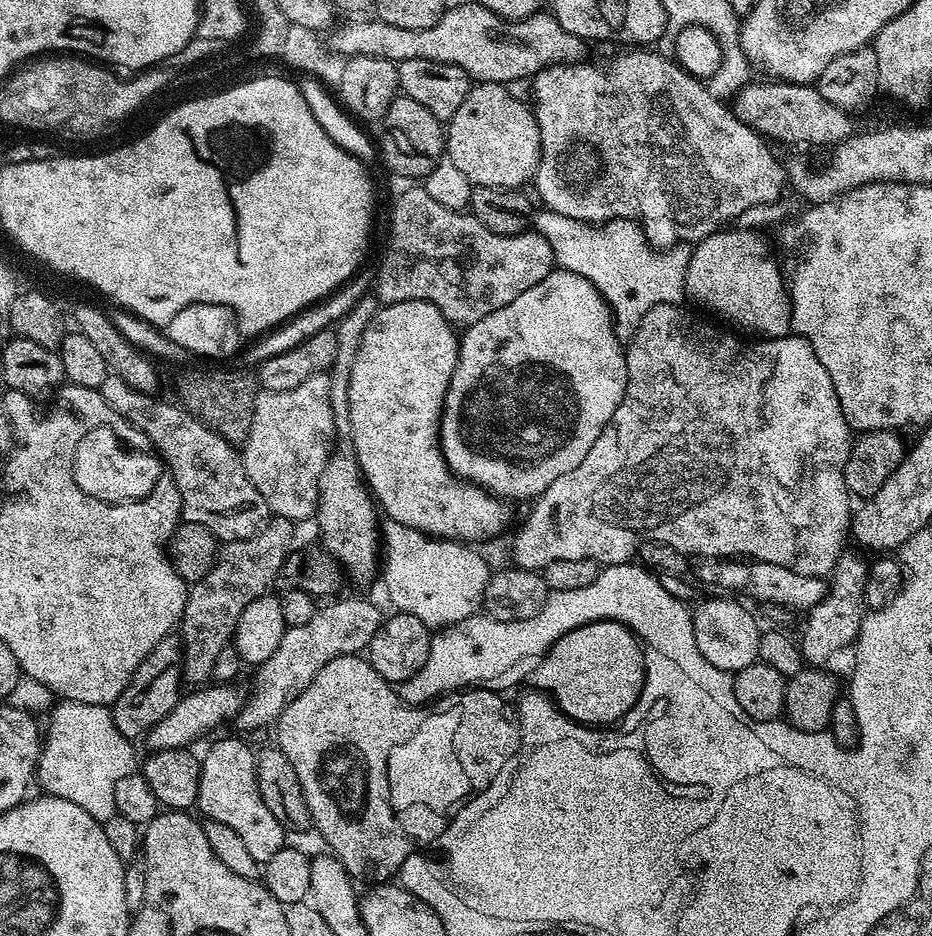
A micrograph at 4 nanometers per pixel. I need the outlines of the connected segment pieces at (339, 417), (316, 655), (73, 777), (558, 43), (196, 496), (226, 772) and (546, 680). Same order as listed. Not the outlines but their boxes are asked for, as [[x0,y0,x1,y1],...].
[[314,294,382,584],[234,599,382,732],[35,700,138,824],[326,2,585,85],[98,374,270,542],[196,740,286,866],[526,620,653,728]]

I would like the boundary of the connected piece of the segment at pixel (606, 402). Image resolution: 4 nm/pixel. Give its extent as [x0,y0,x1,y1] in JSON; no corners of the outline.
[440,268,628,502]

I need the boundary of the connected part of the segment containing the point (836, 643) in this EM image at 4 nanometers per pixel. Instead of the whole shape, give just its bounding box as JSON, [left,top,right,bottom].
[798,550,869,666]

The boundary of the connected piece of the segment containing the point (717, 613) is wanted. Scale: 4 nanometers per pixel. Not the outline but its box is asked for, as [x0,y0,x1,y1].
[692,594,762,674]

